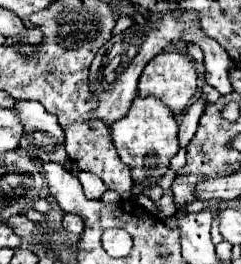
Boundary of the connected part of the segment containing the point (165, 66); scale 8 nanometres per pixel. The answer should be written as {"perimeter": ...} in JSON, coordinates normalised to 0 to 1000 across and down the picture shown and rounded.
{"perimeter":[[[751,197],[651,205],[577,295],[577,356],[676,379],[718,424],[768,417],[809,341],[817,265],[784,212]]]}

